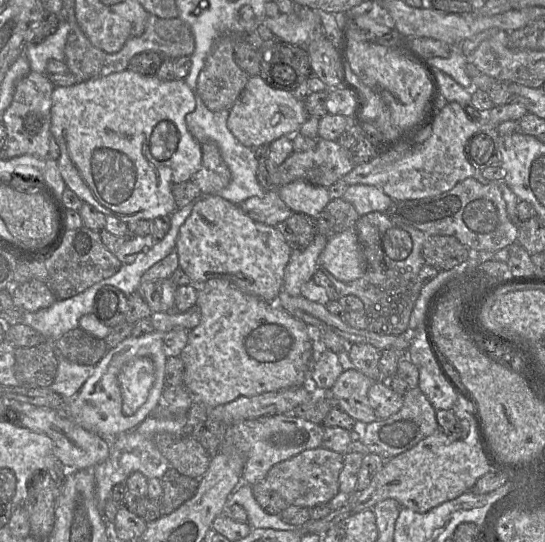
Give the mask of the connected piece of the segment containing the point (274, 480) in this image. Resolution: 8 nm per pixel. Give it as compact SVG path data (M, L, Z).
M324 447L305 450L274 465L265 477L270 487L289 505L313 508L328 503L339 492L339 475L344 466L344 455Z

